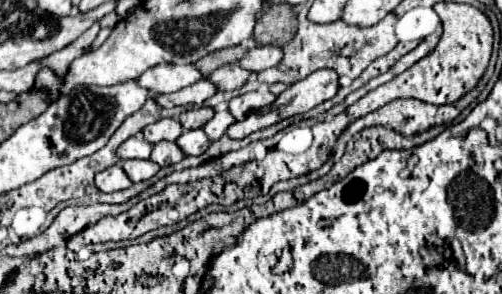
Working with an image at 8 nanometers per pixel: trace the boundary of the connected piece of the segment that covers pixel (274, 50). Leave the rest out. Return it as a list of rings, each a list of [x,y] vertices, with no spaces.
[[[255,46],[241,58],[239,64],[251,72],[261,72],[277,66],[281,58],[283,58],[283,50],[277,46]]]

